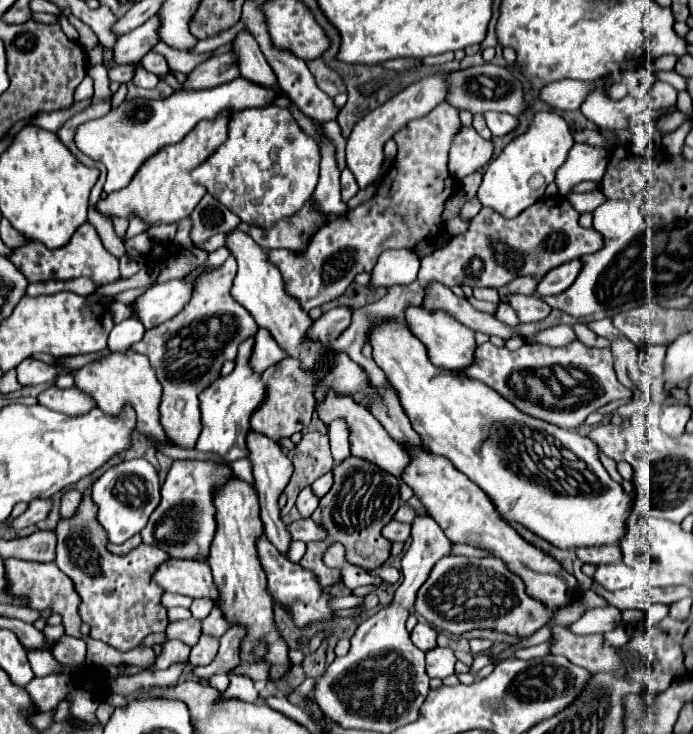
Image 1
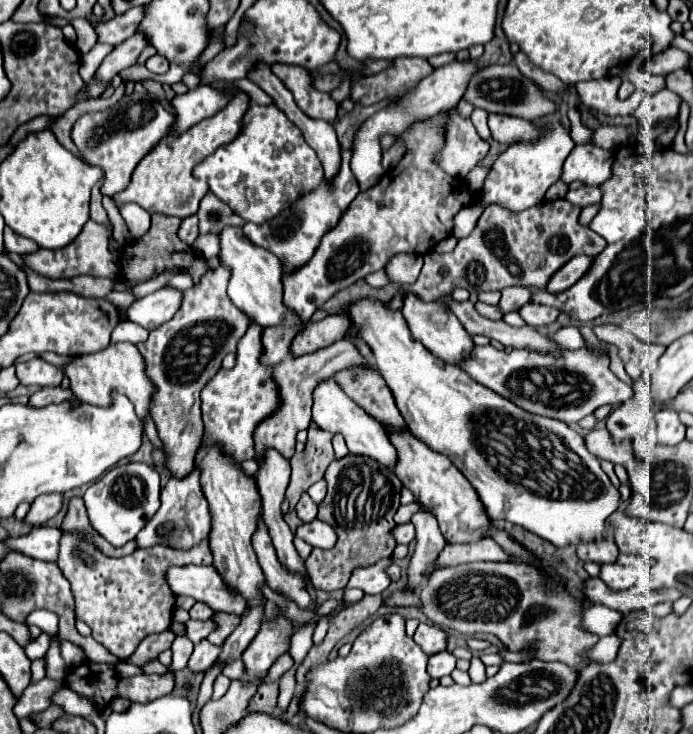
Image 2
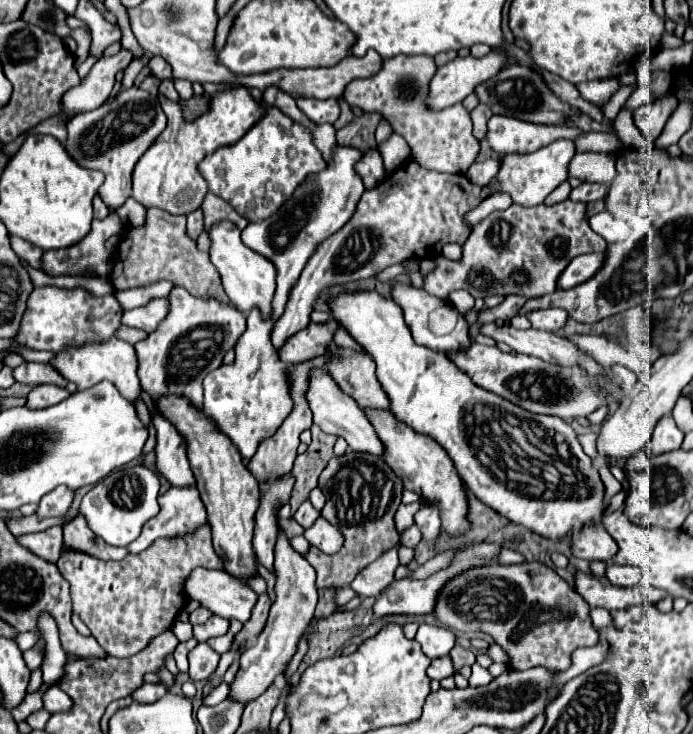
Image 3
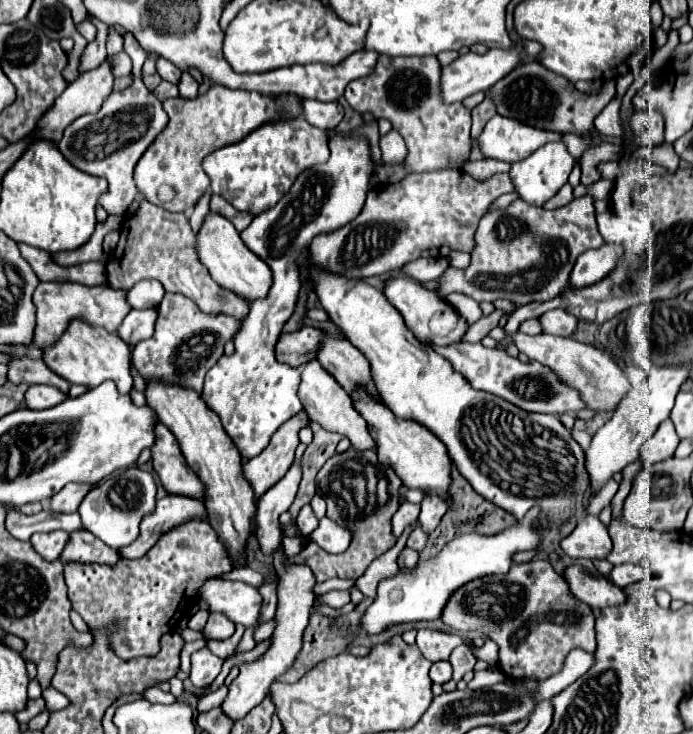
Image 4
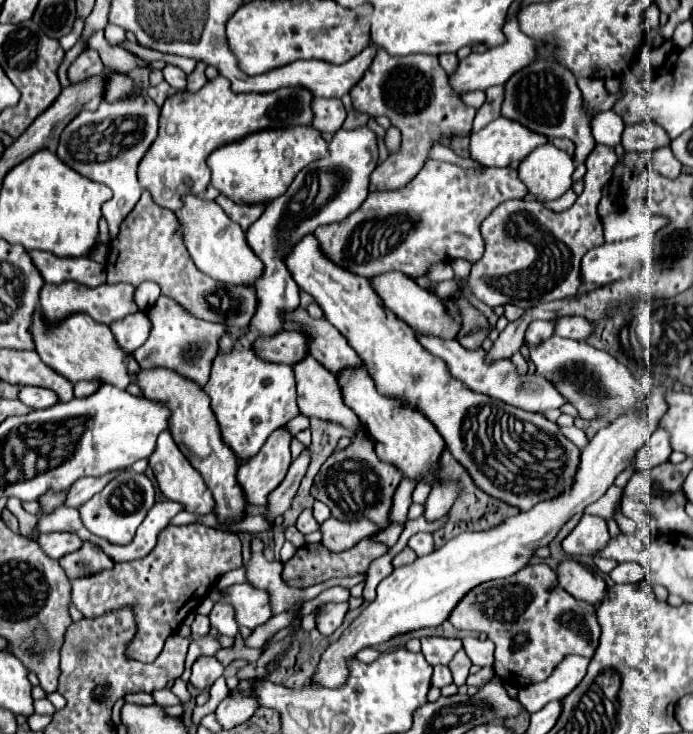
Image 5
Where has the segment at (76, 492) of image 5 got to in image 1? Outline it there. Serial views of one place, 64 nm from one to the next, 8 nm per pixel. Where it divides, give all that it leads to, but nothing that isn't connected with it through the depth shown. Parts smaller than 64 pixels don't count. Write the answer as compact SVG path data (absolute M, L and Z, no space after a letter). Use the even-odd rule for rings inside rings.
M36 498L36 500L30 502L28 510L20 518L8 520L8 522L14 528L26 528L26 526L42 522L50 514L50 510L52 510L52 498Z

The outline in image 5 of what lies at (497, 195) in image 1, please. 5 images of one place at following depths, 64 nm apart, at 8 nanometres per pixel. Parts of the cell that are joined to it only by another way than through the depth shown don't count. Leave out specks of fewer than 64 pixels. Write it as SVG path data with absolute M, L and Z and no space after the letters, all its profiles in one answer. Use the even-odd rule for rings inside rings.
M552 144L538 146L520 164L520 180L540 202L550 202L572 188L574 160Z

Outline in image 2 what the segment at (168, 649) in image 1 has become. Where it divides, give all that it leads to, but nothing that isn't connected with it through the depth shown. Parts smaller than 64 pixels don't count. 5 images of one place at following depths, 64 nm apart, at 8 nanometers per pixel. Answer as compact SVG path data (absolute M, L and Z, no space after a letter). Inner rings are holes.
M176 642L172 644L172 654L174 654L174 660L172 660L172 670L182 670L186 668L188 664L188 658L190 658L190 652L192 652L192 642Z

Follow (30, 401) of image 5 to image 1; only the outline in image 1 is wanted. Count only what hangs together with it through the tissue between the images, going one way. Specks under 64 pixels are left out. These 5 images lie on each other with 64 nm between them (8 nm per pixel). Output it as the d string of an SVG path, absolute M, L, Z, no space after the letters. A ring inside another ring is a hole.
M50 386L46 388L42 394L38 394L38 404L48 406L52 410L64 412L68 416L80 416L86 414L90 408L94 408L94 400L90 396L86 396L84 392L76 392L76 388L58 388L58 386Z

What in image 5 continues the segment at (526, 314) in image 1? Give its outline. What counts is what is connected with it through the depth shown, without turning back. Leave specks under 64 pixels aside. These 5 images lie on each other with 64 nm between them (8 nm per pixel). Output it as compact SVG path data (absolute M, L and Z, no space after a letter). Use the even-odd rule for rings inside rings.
M562 316L556 318L556 336L572 338L572 340L586 340L594 332L594 324L582 316Z

